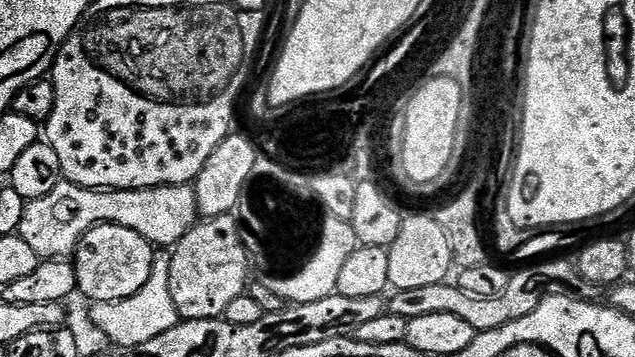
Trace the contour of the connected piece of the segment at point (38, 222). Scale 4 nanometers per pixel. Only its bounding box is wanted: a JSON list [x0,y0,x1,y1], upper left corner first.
[18,181,198,259]

